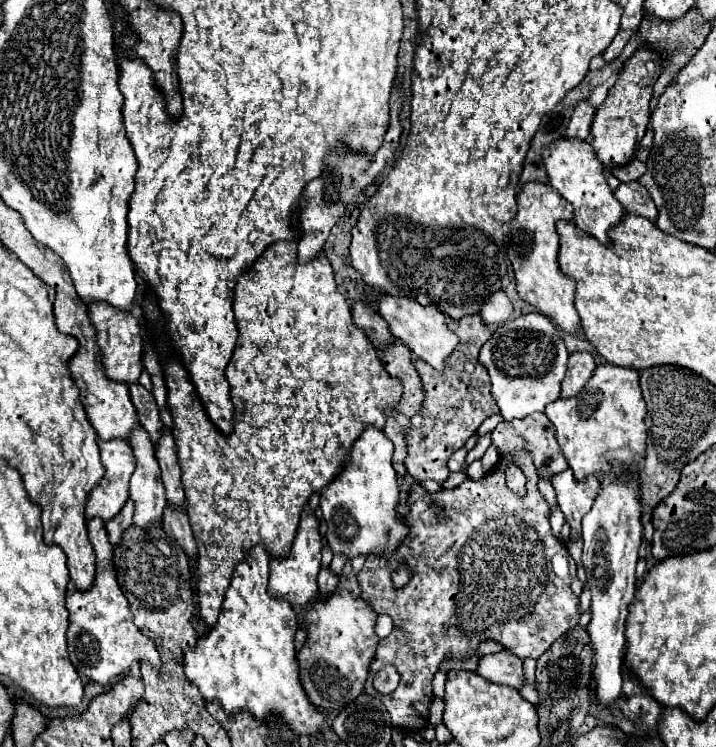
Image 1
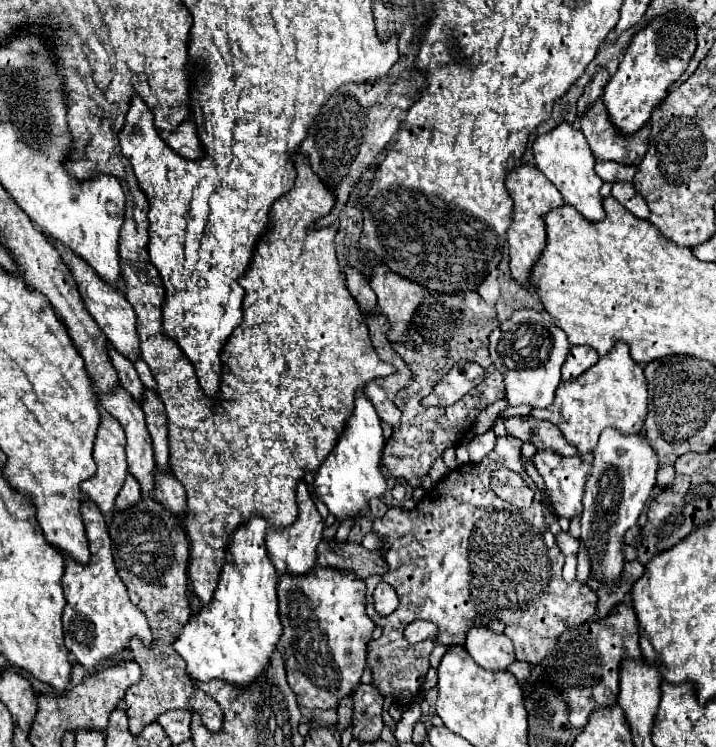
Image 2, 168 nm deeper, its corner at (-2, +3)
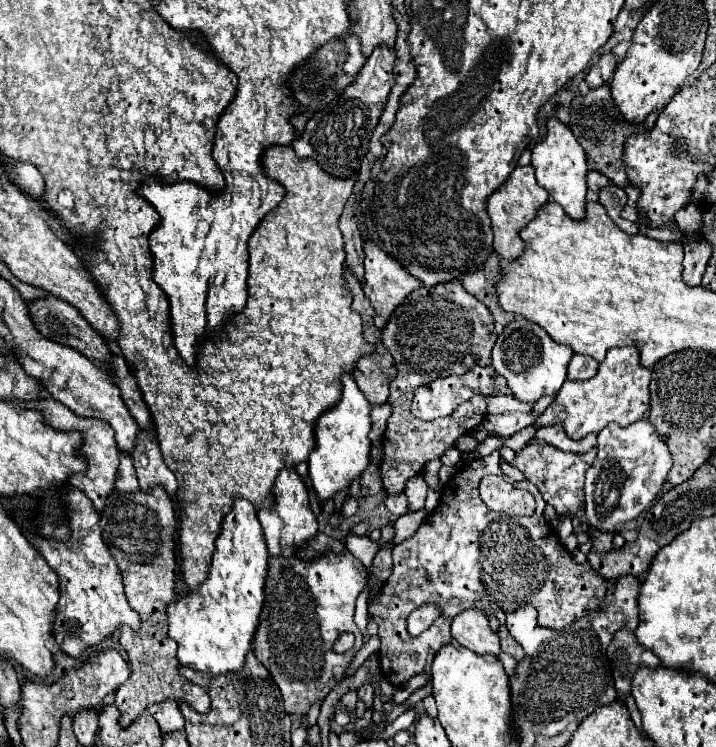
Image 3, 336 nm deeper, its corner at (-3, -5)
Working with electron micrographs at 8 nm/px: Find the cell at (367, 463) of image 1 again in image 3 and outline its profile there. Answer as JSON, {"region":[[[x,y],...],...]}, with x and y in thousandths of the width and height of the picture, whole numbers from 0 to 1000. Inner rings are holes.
{"region":[[[490,501],[476,503],[476,538],[468,546],[459,546],[446,562],[440,565],[440,600],[429,616],[432,621],[432,640],[434,648],[448,669],[459,669],[471,661],[471,656],[487,653],[493,640],[501,640],[504,632],[515,621],[515,605],[518,592],[513,586],[518,576],[518,541],[507,530],[507,525],[499,519]]]}

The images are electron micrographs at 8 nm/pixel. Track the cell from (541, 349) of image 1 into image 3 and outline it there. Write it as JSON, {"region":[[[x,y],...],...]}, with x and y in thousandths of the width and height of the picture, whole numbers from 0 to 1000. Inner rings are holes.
{"region":[[[719,426],[703,439],[689,463],[689,493],[708,509],[714,525],[728,538],[750,538],[761,527],[778,527],[792,509],[792,487],[800,477],[795,463],[784,463],[770,455],[770,450],[750,434]]]}

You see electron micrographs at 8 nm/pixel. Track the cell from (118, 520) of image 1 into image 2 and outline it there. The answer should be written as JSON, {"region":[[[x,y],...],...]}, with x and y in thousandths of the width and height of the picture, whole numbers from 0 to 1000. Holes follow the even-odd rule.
{"region":[[[179,635],[165,667],[162,667],[162,675],[159,675],[159,685],[170,685],[170,680],[179,680],[179,677],[187,677],[190,672],[196,669],[196,651],[190,645],[190,640],[184,635]]]}

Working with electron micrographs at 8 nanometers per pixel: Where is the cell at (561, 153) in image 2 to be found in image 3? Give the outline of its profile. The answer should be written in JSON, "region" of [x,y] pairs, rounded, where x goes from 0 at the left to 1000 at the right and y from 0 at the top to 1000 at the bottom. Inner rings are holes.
{"region":[[[764,158],[764,179],[761,185],[744,198],[742,220],[747,225],[747,238],[756,252],[761,252],[797,292],[811,295],[817,289],[817,260],[820,260],[820,212],[811,193],[803,187],[800,177],[781,163],[778,158]]]}

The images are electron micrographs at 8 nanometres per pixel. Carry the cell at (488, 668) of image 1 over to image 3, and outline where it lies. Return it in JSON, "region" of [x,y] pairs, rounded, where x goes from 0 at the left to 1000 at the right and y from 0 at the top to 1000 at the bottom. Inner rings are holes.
{"region":[[[647,817],[630,833],[633,854],[661,873],[697,876],[697,851],[686,843],[683,830],[669,817]]]}

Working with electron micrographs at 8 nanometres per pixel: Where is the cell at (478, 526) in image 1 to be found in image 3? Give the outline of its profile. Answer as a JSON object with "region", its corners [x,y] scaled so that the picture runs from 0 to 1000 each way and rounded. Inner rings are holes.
{"region":[[[663,616],[663,621],[644,624],[638,635],[622,648],[616,659],[613,677],[594,693],[594,699],[585,704],[585,710],[563,723],[560,728],[552,728],[549,734],[549,768],[546,774],[535,782],[529,798],[518,806],[515,811],[515,827],[527,833],[529,838],[529,851],[532,851],[532,867],[529,867],[529,889],[535,897],[535,905],[541,913],[546,913],[552,921],[568,918],[574,905],[582,905],[594,897],[596,886],[608,878],[608,873],[630,857],[630,830],[652,814],[663,814],[677,819],[680,825],[694,825],[697,833],[703,835],[703,873],[714,876],[719,884],[730,884],[730,867],[722,862],[722,857],[711,849],[705,841],[705,825],[716,817],[722,817],[728,809],[742,809],[753,819],[753,835],[764,841],[789,841],[806,827],[820,825],[823,819],[834,817],[837,809],[845,801],[848,784],[845,779],[831,771],[823,755],[806,755],[800,750],[800,742],[784,731],[778,720],[778,710],[761,699],[758,693],[758,680],[761,669],[753,656],[744,656],[744,667],[750,672],[750,680],[744,691],[703,691],[697,685],[686,685],[672,664],[669,664],[669,643],[677,635],[677,618]],[[608,806],[619,819],[616,825],[582,854],[571,851],[568,846],[568,825],[596,809]]]}

